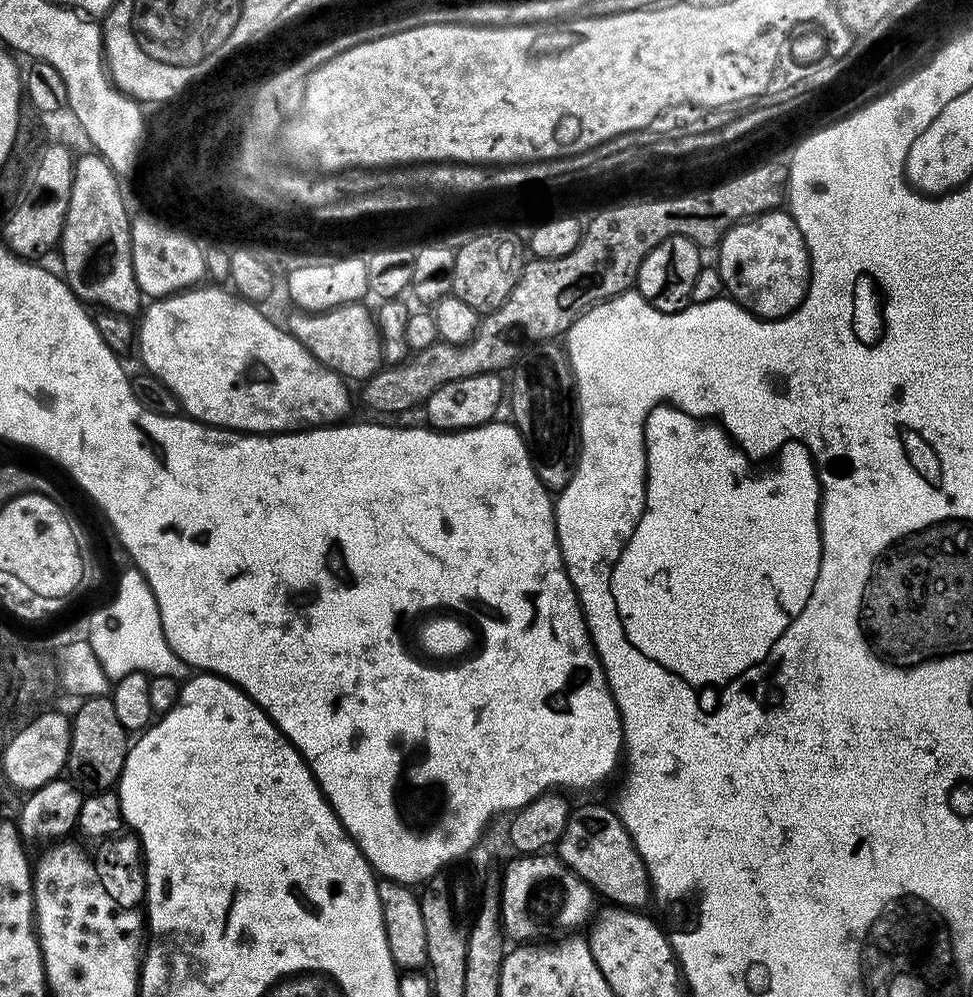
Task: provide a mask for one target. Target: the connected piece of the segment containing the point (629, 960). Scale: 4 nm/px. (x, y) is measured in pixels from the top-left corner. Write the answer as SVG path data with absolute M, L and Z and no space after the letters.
M619 906L605 907L595 913L587 929L589 932L586 932L590 954L594 954L594 962L598 962L602 977L660 976L660 968L672 968L676 955L672 953L667 931L657 921L656 925L650 917L643 916L645 913L640 910Z

